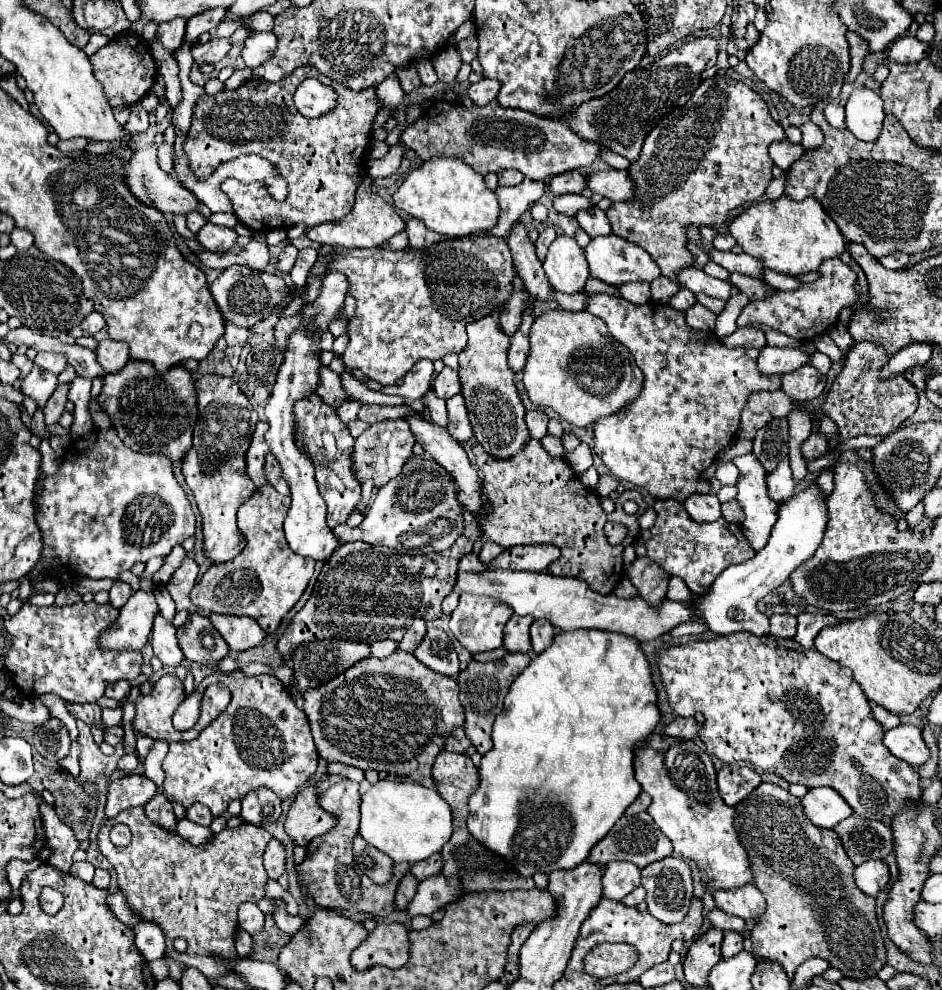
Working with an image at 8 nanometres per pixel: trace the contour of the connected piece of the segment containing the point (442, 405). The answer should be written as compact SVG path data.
M428 392L426 402L428 402L428 408L432 410L432 420L436 424L440 424L440 426L446 428L446 422L448 422L448 418L446 418L446 402L440 400L440 398L436 398L434 392Z

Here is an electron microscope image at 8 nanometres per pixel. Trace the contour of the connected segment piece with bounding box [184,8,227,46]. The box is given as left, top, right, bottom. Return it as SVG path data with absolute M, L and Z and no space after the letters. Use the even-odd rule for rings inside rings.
M216 8L216 10L206 10L206 12L202 12L202 14L194 16L194 18L190 18L188 24L186 24L186 38L184 38L184 44L194 46L194 44L198 42L200 34L214 30L214 28L224 20L226 13L226 8Z

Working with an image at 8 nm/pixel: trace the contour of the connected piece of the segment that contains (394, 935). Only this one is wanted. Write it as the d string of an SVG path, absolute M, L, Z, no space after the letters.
M378 922L376 930L368 934L368 940L354 950L354 968L366 970L376 964L388 968L400 968L410 958L410 928L394 922Z

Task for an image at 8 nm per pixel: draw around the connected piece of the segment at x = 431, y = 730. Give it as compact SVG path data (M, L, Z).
M396 650L380 660L368 656L326 684L302 694L318 756L362 770L384 770L400 780L436 788L432 764L454 728L464 726L458 684L418 662L410 652Z

